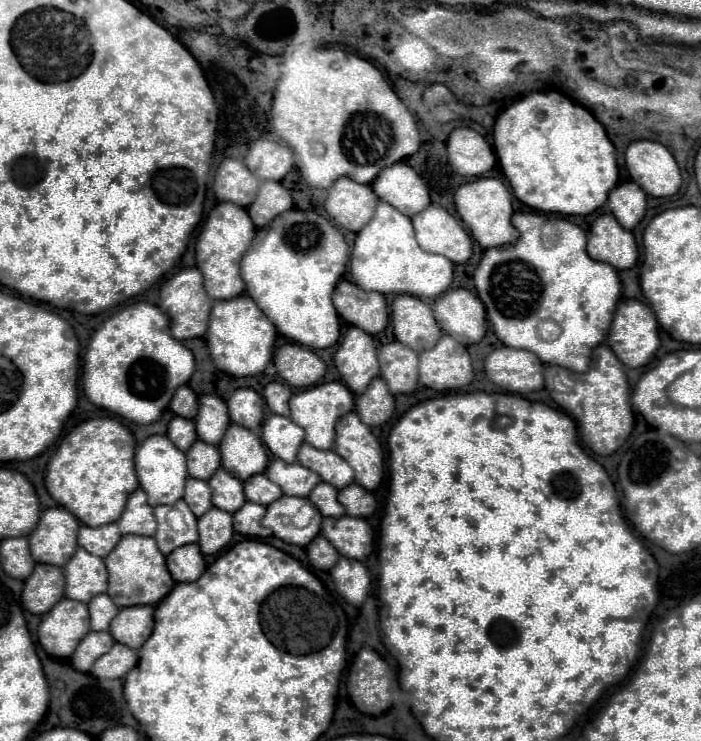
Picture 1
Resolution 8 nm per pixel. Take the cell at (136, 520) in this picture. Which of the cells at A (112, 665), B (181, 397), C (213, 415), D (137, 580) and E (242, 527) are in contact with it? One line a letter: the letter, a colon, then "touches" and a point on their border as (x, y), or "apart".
A: apart
B: apart
C: apart
D: touches (141, 535)
E: apart

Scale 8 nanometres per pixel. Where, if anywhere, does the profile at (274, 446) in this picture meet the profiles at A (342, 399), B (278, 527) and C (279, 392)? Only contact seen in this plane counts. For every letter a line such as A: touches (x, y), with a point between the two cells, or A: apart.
A: touches (300, 427)
B: apart
C: touches (279, 414)

